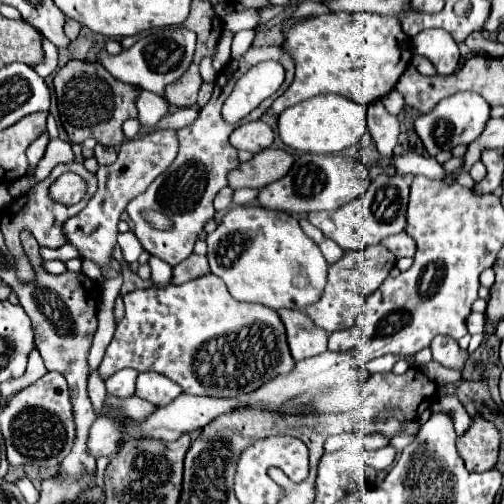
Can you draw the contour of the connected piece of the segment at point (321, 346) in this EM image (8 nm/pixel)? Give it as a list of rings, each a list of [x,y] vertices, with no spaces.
[[[279,309],[277,311],[281,321],[287,329],[287,343],[295,361],[315,357],[327,351],[327,331],[319,329],[307,313],[293,311],[293,309]]]

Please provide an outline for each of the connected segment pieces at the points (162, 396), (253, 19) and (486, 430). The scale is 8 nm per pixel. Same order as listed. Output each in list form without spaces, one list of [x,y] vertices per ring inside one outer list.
[[[147,371],[147,373],[139,373],[137,377],[137,391],[135,395],[153,403],[155,407],[165,407],[169,401],[173,401],[183,389],[175,383],[171,383],[171,379]]]
[[[255,9],[233,11],[233,13],[223,17],[223,25],[225,25],[225,29],[229,29],[233,33],[243,31],[243,29],[257,29],[257,25],[259,25],[259,11],[255,11]]]
[[[477,415],[473,417],[473,425],[467,429],[467,433],[457,439],[457,451],[467,471],[481,473],[495,467],[499,443],[499,429],[489,419]]]

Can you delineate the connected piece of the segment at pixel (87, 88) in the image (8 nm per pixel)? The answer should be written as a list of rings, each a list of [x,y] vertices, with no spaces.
[[[69,61],[69,65],[61,67],[55,75],[55,91],[57,91],[57,105],[61,123],[69,135],[71,143],[83,143],[85,139],[93,137],[101,145],[117,147],[123,143],[123,131],[121,125],[127,119],[137,117],[135,99],[139,93],[139,87],[125,85],[107,73],[99,63],[87,63],[87,61]]]

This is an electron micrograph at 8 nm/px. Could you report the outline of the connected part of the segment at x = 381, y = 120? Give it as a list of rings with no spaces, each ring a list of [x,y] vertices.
[[[381,101],[371,103],[367,107],[367,113],[369,113],[369,131],[373,135],[373,143],[379,155],[387,159],[393,155],[393,149],[399,145],[399,133],[401,133],[399,119],[387,113]]]

